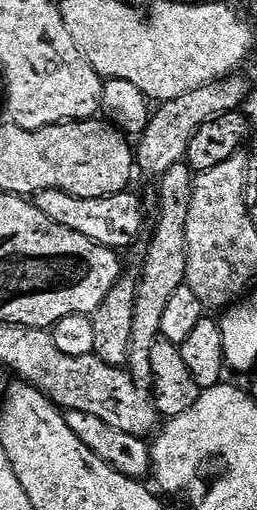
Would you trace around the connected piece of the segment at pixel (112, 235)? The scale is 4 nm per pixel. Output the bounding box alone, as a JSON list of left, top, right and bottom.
[35,189,141,251]

